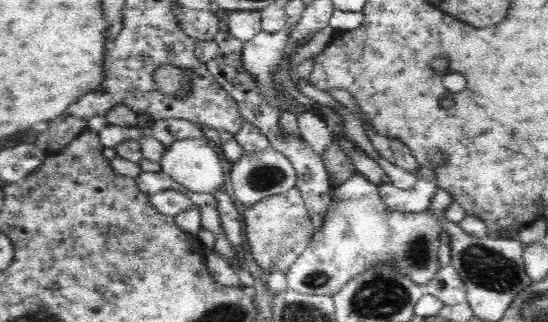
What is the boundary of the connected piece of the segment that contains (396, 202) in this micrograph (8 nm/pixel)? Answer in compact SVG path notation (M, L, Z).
M424 173L409 190L403 190L391 183L380 183L378 192L381 201L388 205L390 212L424 211L431 206L438 184L433 174Z

